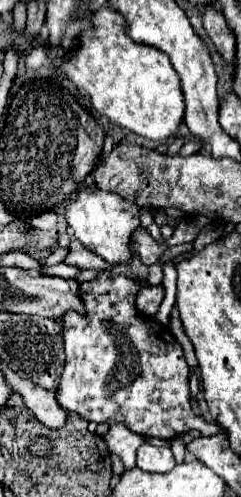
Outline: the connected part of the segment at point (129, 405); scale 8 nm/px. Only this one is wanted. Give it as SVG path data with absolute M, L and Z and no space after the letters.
M99 271L97 277L89 283L79 285L79 297L83 301L85 313L65 311L63 325L63 343L65 343L65 369L57 389L57 401L63 409L81 415L87 421L95 423L123 423L133 433L143 437L175 439L191 429L201 431L201 435L215 435L223 431L215 423L205 423L191 411L189 403L189 367L183 357L183 349L169 331L167 325L157 323L153 317L137 311L135 295L141 285L127 277L111 271Z

